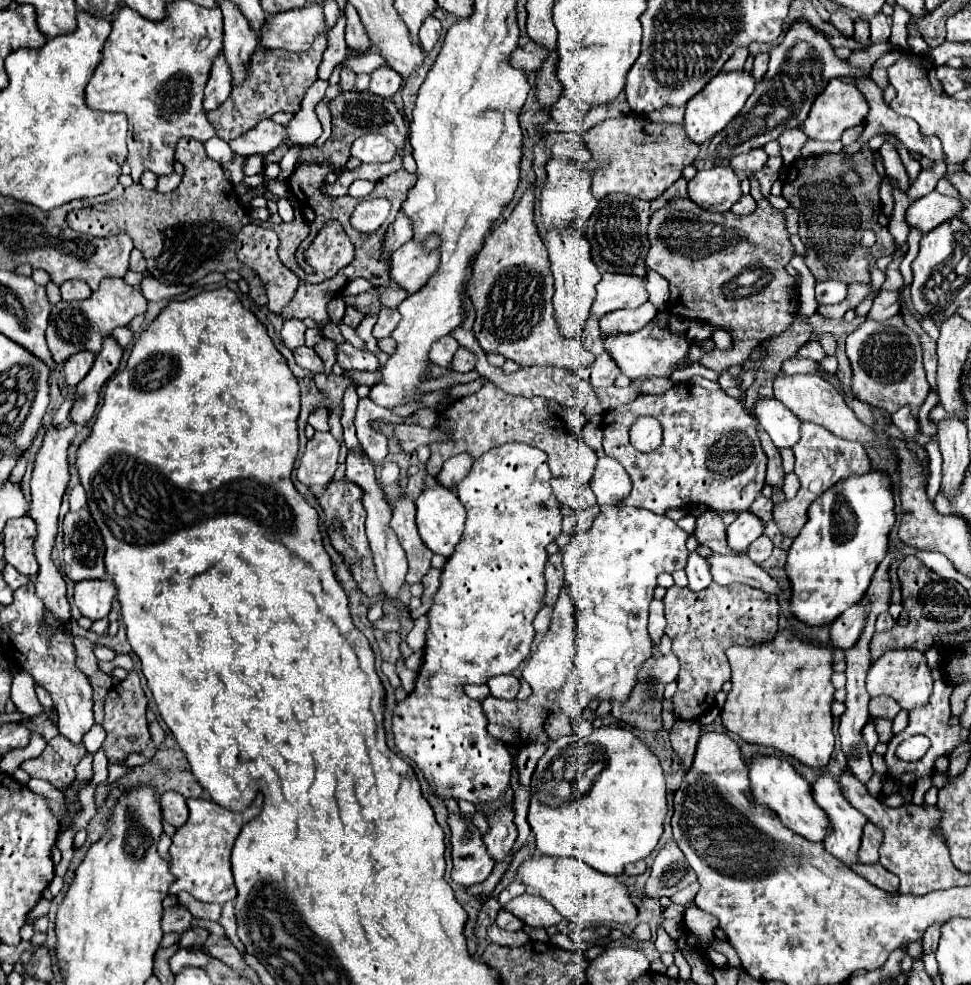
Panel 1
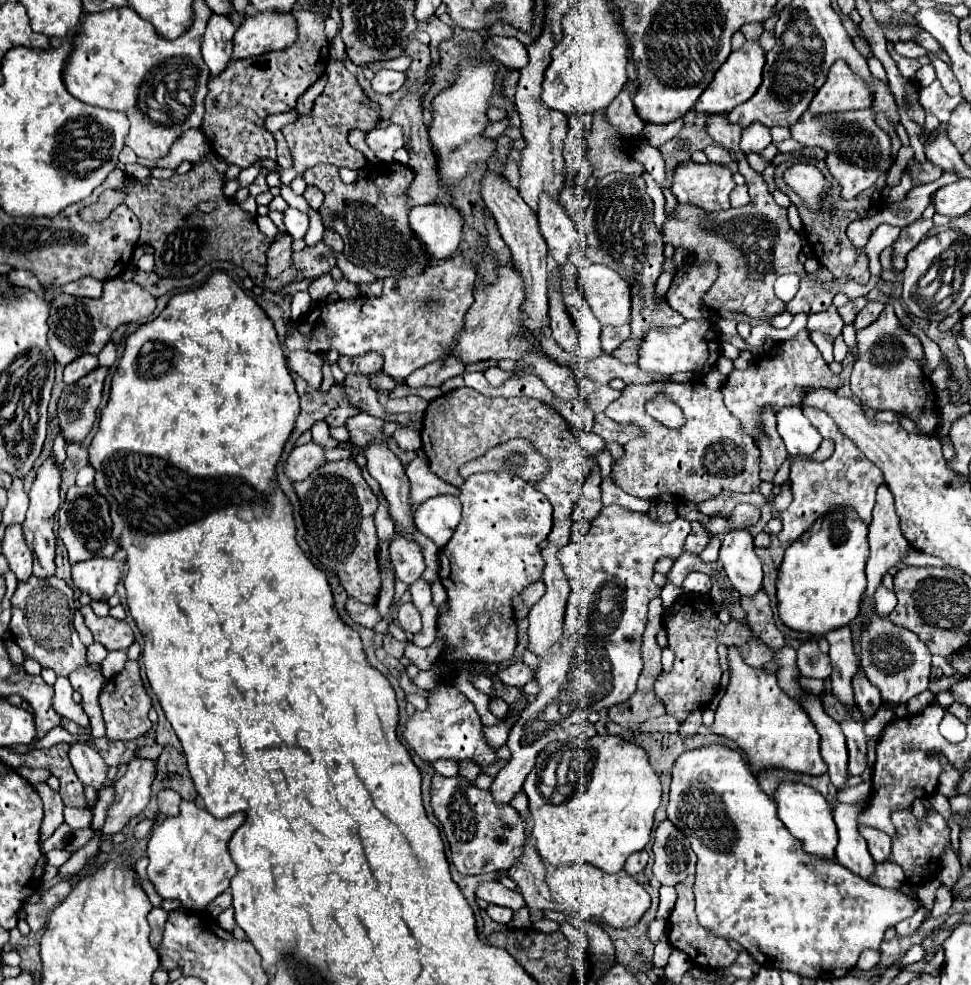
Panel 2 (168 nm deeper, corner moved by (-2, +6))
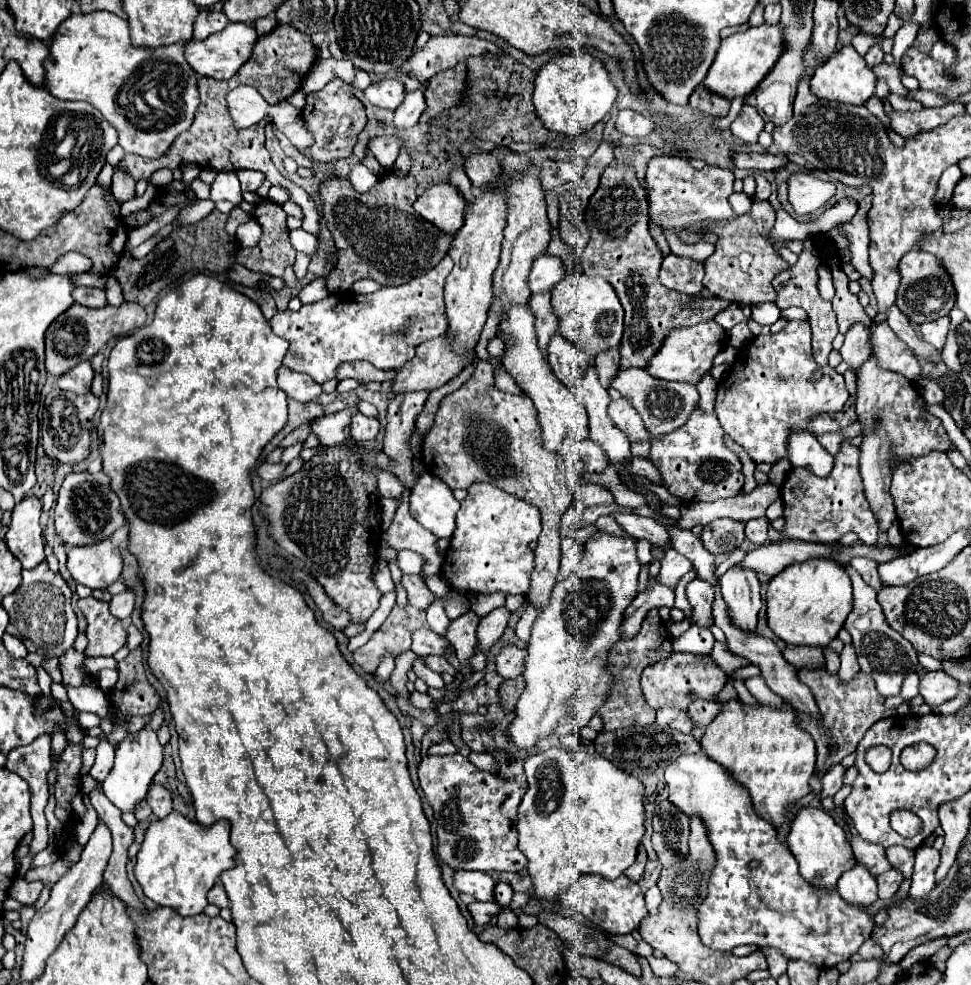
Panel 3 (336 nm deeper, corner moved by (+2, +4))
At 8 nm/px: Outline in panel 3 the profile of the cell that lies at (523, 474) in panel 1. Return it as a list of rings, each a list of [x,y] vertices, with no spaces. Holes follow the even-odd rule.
[[[476,482],[472,484],[472,488],[468,488],[468,496],[462,500],[462,506],[458,510],[458,516],[456,516],[456,530],[452,534],[452,540],[450,540],[450,548],[446,550],[444,554],[444,562],[442,562],[442,578],[448,582],[448,586],[456,592],[462,592],[462,594],[492,594],[492,592],[526,592],[530,588],[530,574],[534,570],[534,552],[530,550],[530,542],[538,540],[540,536],[540,530],[542,530],[542,524],[540,524],[540,510],[536,510],[536,506],[532,506],[530,502],[526,500],[520,500],[508,492],[504,492],[502,488],[494,486],[494,484],[486,484],[486,482]]]

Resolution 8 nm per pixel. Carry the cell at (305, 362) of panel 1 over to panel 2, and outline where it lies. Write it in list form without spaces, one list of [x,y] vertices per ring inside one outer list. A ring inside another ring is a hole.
[[[290,352],[288,354],[288,368],[302,376],[308,386],[320,388],[322,382],[322,358],[312,352]]]

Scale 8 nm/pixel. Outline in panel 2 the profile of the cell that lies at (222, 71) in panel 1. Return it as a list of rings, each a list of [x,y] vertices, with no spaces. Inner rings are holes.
[[[212,14],[206,24],[204,40],[202,40],[202,58],[210,68],[212,76],[218,76],[232,58],[232,36],[236,26],[230,18]]]

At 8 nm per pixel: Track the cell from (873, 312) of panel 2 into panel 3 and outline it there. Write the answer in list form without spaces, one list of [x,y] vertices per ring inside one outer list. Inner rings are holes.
[[[854,324],[846,332],[846,340],[844,346],[840,348],[840,354],[854,372],[858,372],[860,362],[868,358],[868,340],[870,340],[870,330],[862,324]]]

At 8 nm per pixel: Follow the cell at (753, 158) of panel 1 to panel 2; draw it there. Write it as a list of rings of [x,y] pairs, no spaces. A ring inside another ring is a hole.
[[[760,122],[748,124],[748,128],[742,130],[740,150],[742,150],[744,154],[750,154],[750,152],[762,152],[770,142],[772,142],[770,130],[764,128],[764,124],[760,124]]]

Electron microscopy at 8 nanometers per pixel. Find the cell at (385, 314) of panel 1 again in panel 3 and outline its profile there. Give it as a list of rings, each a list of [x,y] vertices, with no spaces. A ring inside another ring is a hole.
[[[444,256],[436,268],[402,286],[380,288],[374,294],[334,292],[320,302],[304,304],[298,312],[278,312],[270,326],[290,344],[284,366],[310,374],[318,384],[334,378],[336,366],[342,362],[366,360],[380,370],[398,370],[414,358],[422,342],[446,334],[444,282],[452,268],[452,258]]]

